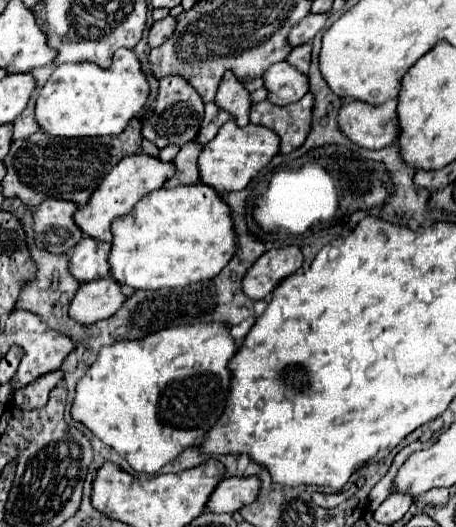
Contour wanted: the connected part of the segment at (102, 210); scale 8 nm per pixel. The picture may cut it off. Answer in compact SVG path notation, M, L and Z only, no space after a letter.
M149 155L123 157L117 163L117 167L101 181L101 185L91 195L91 199L83 207L79 207L79 211L75 213L75 223L81 227L85 235L95 237L99 241L111 241L111 223L123 215L129 215L135 203L139 203L139 199L163 187L165 181L171 179L171 175L175 175L175 165L165 163L157 157L149 157Z

